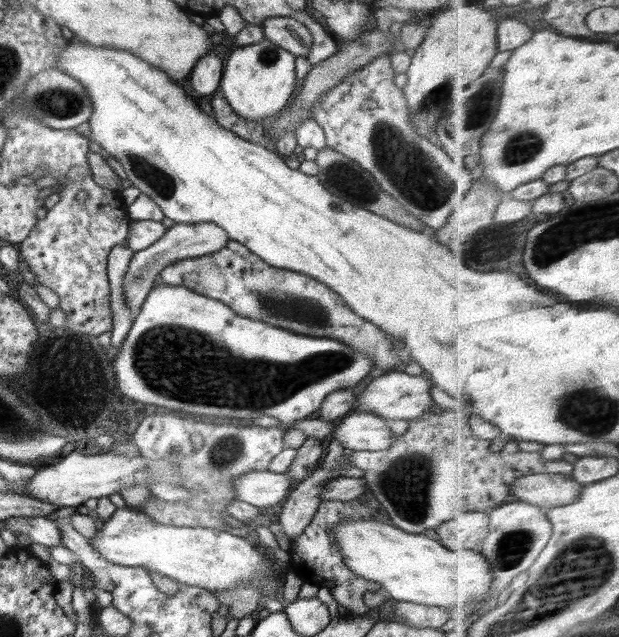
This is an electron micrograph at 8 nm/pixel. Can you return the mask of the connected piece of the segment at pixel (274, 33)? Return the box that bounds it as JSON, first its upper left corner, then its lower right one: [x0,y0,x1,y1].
[261,16,313,57]

